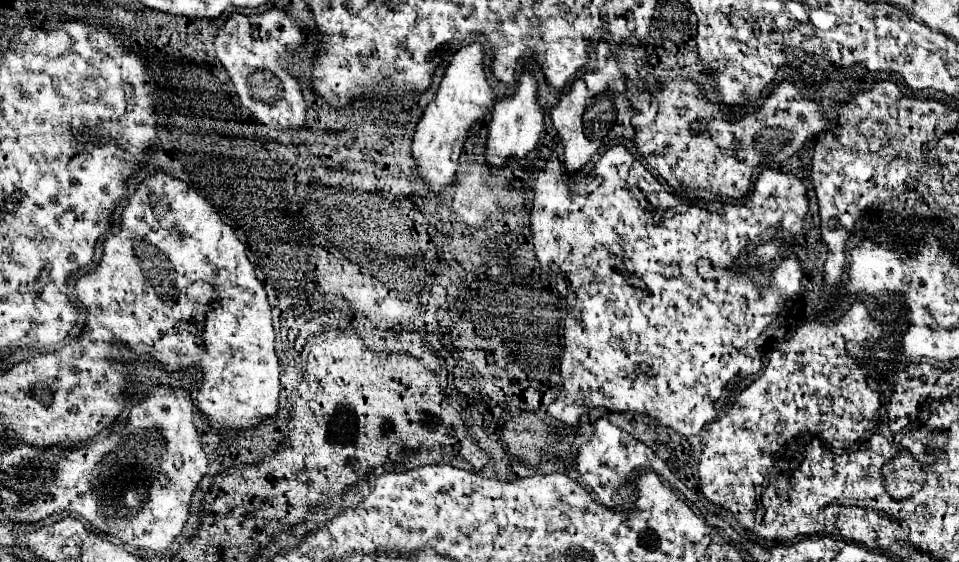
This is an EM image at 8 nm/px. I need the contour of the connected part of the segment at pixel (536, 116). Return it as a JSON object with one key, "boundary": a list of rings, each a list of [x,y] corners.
{"boundary":[[[524,70],[520,74],[518,86],[512,96],[506,96],[496,102],[492,120],[490,120],[490,130],[488,130],[488,142],[486,142],[486,160],[490,166],[502,166],[508,158],[524,158],[530,150],[536,148],[540,132],[544,126],[544,112],[538,102],[538,82],[532,70]]]}

